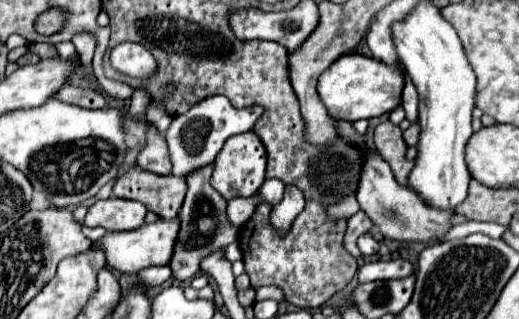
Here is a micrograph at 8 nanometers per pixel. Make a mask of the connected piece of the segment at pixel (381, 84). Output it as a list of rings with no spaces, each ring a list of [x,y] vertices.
[[[349,53],[339,57],[329,69],[325,69],[317,81],[317,93],[321,103],[325,105],[329,117],[335,121],[359,121],[379,117],[389,113],[401,101],[401,85],[403,77],[393,67],[381,65],[381,61],[373,61],[373,57],[365,57],[359,53]]]

